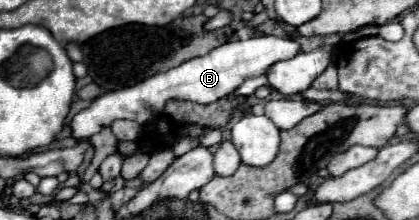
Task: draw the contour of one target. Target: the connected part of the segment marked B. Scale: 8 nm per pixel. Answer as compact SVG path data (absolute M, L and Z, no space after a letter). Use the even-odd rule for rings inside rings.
M251 37L245 41L227 41L221 47L209 51L203 57L195 57L191 61L181 63L179 67L173 67L165 73L151 75L131 87L123 87L117 91L107 91L101 97L93 99L91 105L83 111L79 111L71 119L71 137L81 141L89 139L91 135L99 133L105 127L111 127L117 119L133 119L139 125L149 125L155 119L163 115L167 101L193 101L193 103L213 103L221 97L227 97L231 91L235 91L245 79L263 75L273 63L291 59L299 53L299 43L289 37Z

